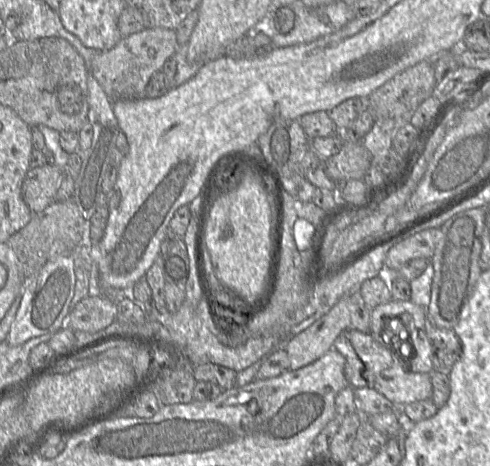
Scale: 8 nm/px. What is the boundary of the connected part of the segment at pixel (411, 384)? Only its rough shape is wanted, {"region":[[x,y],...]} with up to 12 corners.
{"region":[[399,362],[373,388],[397,407],[432,398],[430,375]]}

